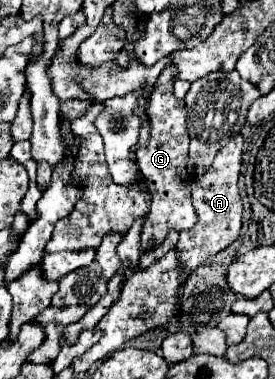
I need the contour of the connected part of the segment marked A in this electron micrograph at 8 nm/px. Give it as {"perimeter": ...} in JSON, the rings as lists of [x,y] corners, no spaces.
{"perimeter":[[[236,134],[214,158],[210,170],[206,170],[198,180],[192,182],[192,204],[198,214],[198,222],[192,230],[184,230],[178,240],[180,258],[184,258],[184,274],[192,274],[206,258],[230,246],[242,228],[242,204],[238,192],[240,176],[240,158],[242,158],[242,136]]]}

